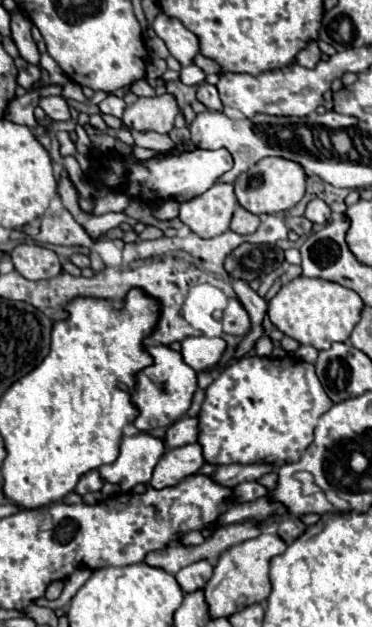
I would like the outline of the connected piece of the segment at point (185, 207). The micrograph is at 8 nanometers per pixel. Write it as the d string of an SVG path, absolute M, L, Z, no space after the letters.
M214 184L204 194L181 201L180 220L198 236L212 238L228 230L236 204L232 184Z

